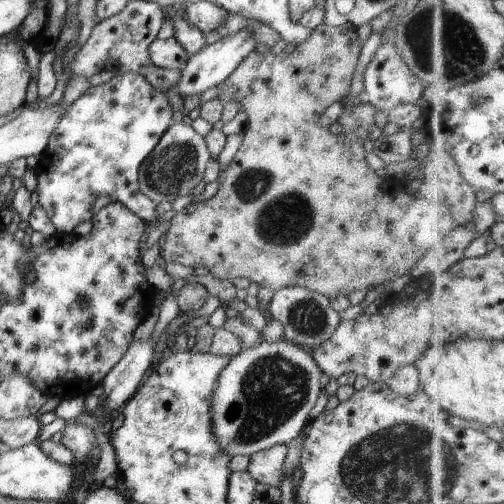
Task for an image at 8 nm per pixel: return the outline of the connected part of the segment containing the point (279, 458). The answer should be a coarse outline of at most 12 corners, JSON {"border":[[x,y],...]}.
{"border":[[289,443],[252,454],[246,471],[257,483],[279,488]]}

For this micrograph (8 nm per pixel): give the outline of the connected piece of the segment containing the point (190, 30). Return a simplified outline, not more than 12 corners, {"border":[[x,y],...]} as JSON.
{"border":[[186,4],[162,8],[176,28],[175,39],[191,57],[206,44],[201,30],[184,17]]}

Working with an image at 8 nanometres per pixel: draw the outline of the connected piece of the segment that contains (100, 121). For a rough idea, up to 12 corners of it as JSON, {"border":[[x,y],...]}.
{"border":[[135,72],[88,87],[34,172],[57,233],[120,202],[158,206],[139,168],[172,122]]}

